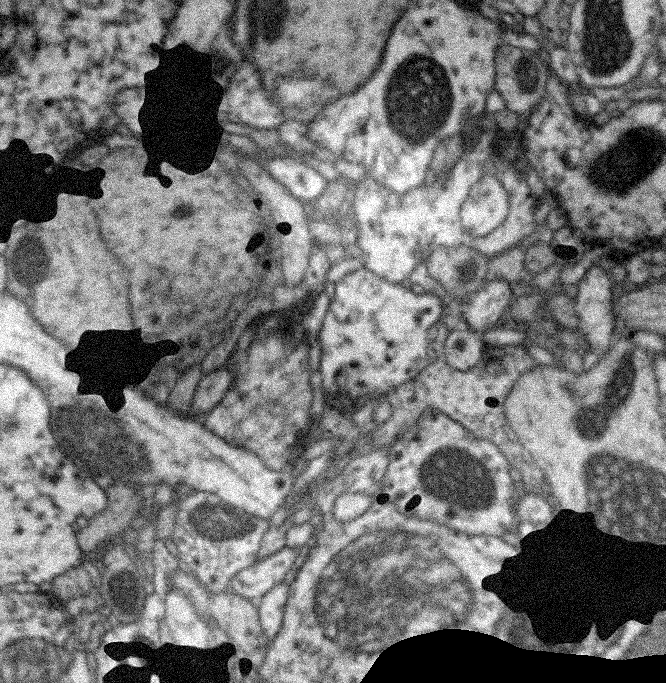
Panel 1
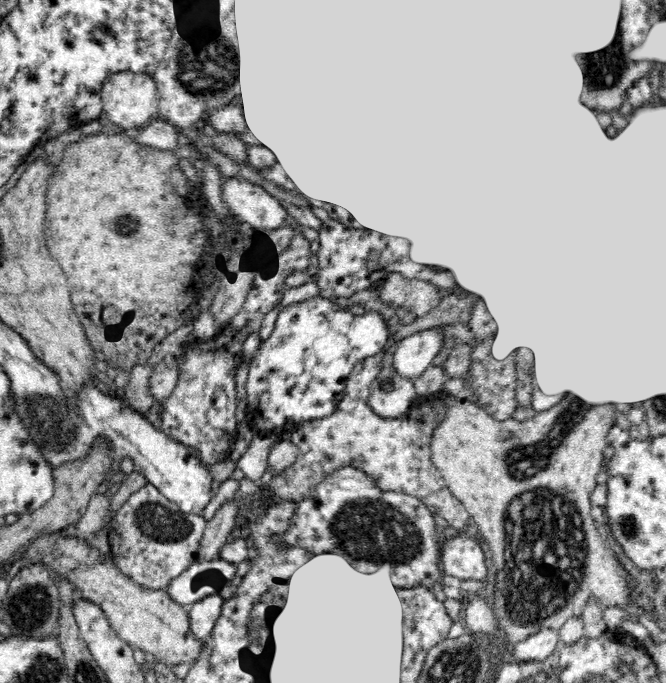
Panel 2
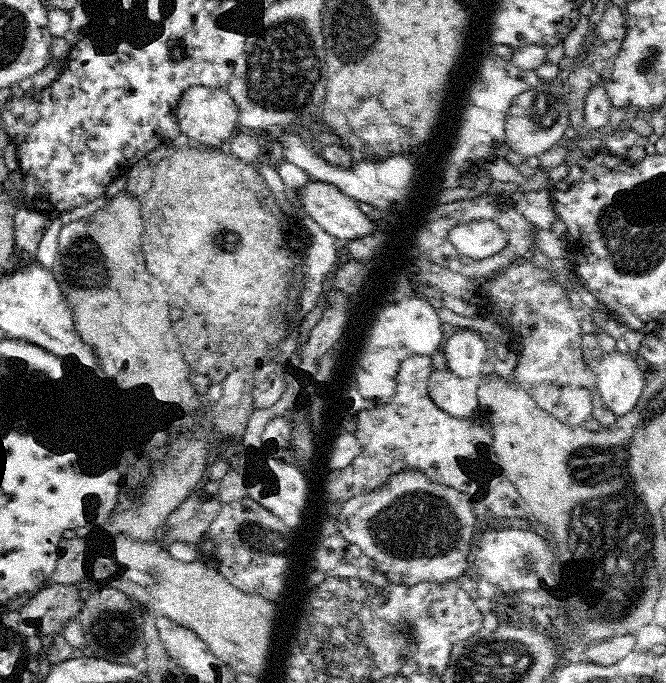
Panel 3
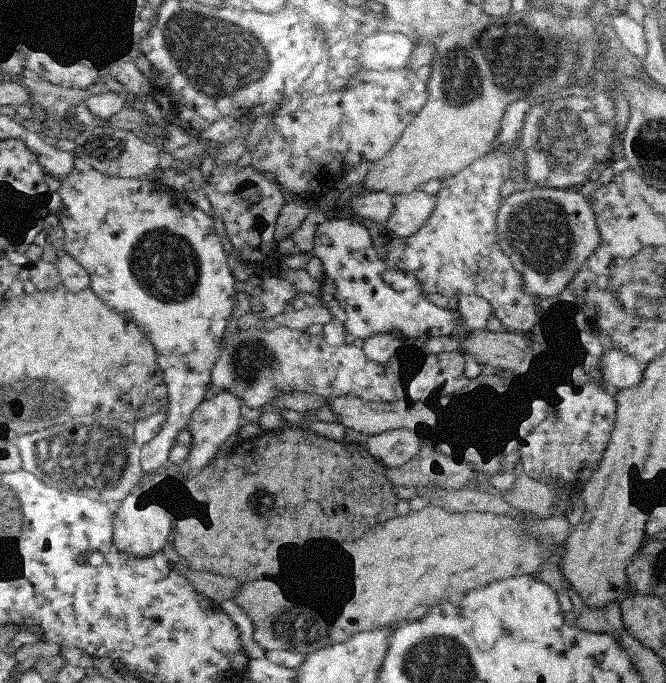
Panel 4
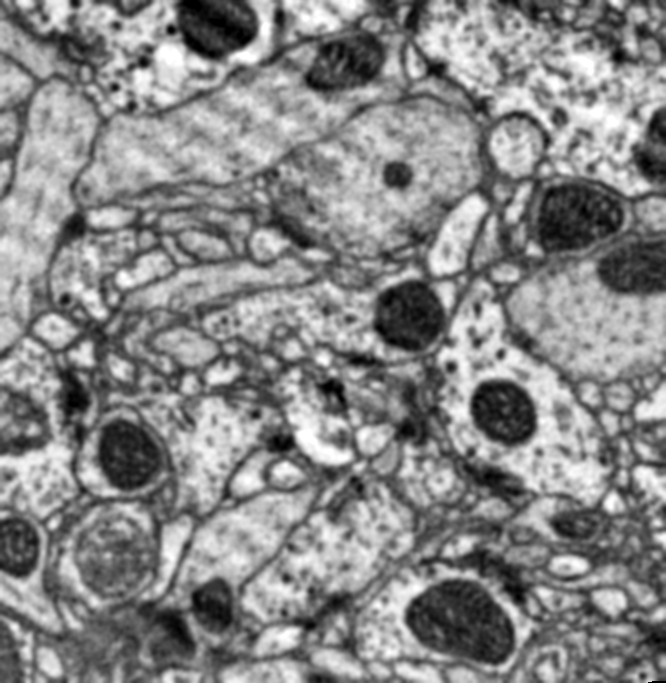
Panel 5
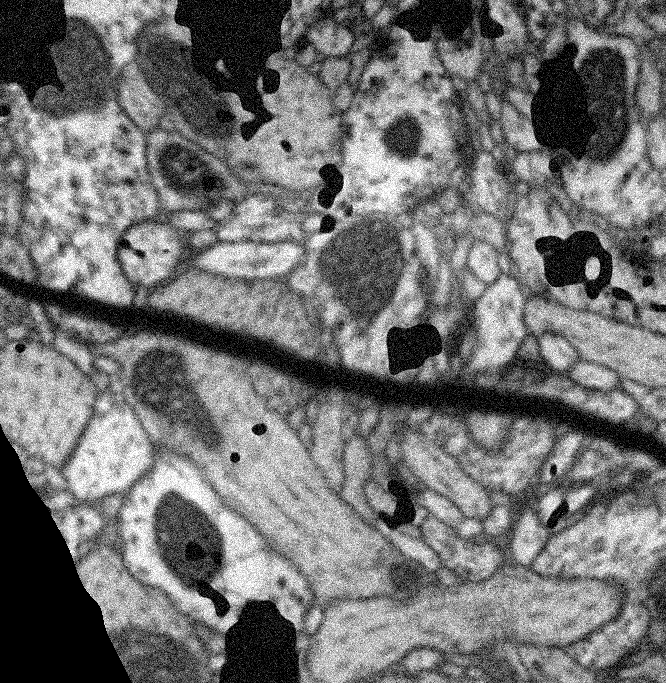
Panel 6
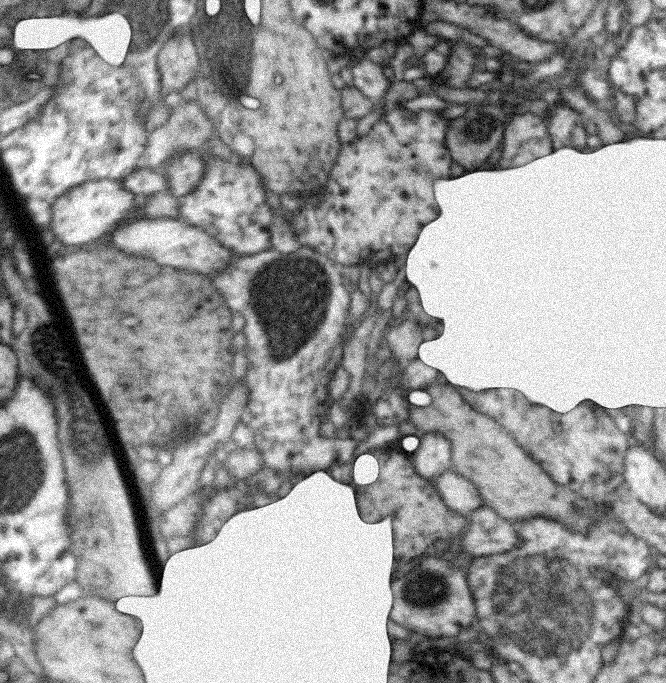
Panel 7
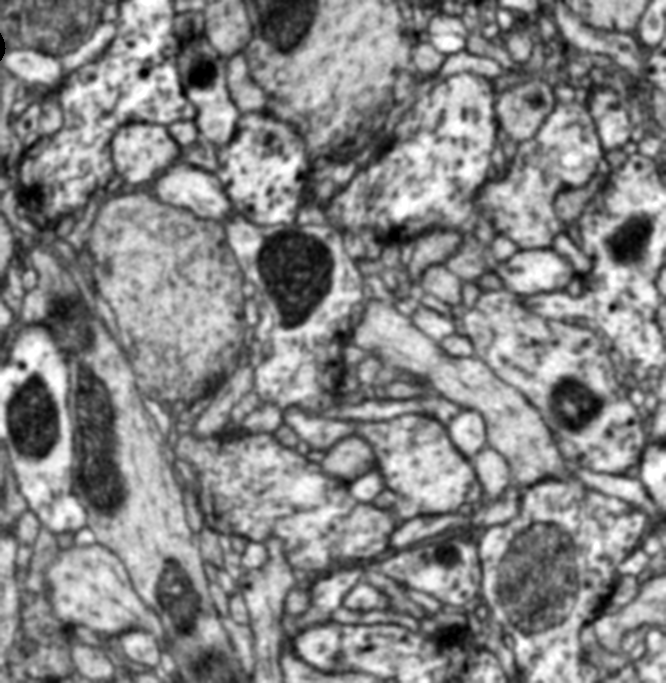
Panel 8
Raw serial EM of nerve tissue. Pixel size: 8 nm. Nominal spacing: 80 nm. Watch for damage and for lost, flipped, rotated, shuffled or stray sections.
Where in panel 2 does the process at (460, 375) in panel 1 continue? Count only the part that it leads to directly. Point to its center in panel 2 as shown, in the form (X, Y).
(397, 453)

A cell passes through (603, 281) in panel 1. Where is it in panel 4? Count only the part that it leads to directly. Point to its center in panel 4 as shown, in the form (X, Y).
(379, 52)

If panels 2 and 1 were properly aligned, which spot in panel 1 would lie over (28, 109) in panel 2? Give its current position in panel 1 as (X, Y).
(45, 138)

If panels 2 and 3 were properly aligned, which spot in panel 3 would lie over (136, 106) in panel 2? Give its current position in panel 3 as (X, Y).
(215, 119)

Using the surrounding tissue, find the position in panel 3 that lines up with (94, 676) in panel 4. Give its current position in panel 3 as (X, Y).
(52, 53)

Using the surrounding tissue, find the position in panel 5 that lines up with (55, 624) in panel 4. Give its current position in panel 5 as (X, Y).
(599, 48)

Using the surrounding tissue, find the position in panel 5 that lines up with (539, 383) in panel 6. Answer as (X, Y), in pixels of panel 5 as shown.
(256, 440)

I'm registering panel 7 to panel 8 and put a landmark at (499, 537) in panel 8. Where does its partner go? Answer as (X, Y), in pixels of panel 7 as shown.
(485, 567)

